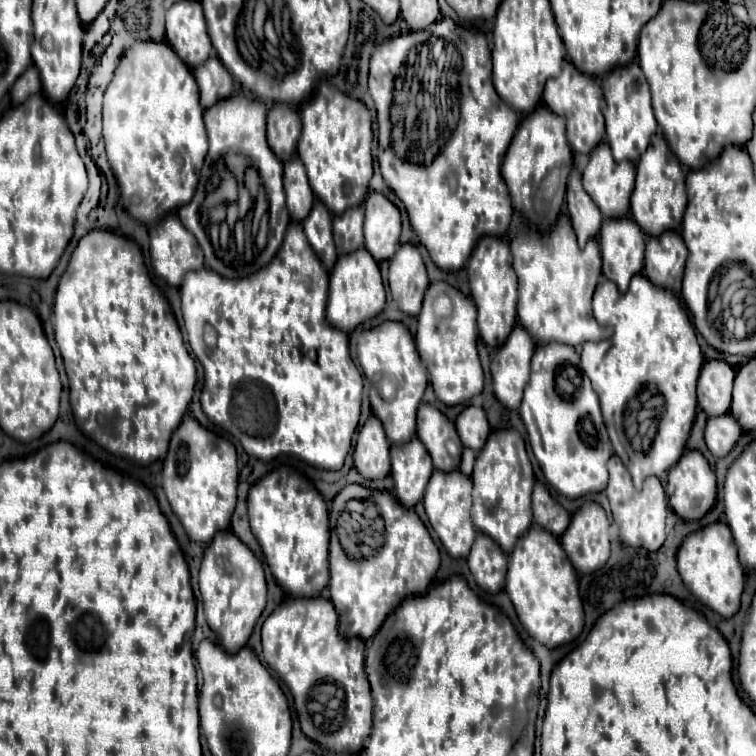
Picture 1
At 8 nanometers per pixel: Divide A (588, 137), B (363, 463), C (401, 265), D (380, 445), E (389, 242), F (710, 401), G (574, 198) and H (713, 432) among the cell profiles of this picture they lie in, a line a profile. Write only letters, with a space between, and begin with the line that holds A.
A
B D
C
E
F
G
H

